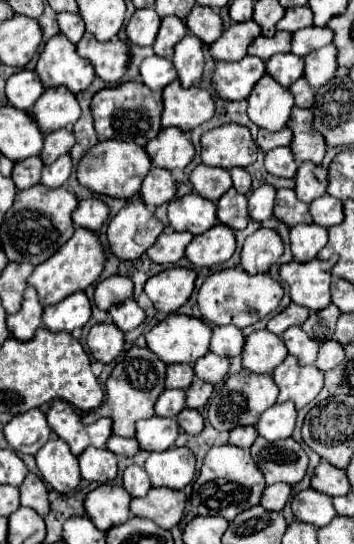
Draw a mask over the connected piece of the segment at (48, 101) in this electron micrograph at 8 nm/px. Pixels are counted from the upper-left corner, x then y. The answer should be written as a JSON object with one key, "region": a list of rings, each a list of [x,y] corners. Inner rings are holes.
{"region":[[[51,87],[33,105],[33,119],[39,125],[41,133],[51,133],[57,129],[71,129],[81,115],[77,99],[69,89]]]}

